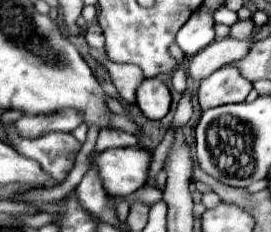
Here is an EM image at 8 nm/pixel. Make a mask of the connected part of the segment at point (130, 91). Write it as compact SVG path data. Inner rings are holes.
M91 50L91 54L97 60L101 60L101 64L109 70L109 74L113 78L113 84L115 84L115 88L119 92L119 96L129 106L133 106L135 104L135 92L137 92L141 80L145 78L141 74L141 70L137 66L133 66L133 64L115 64L115 62L109 62L107 60L107 54L105 52L99 52L99 50Z

